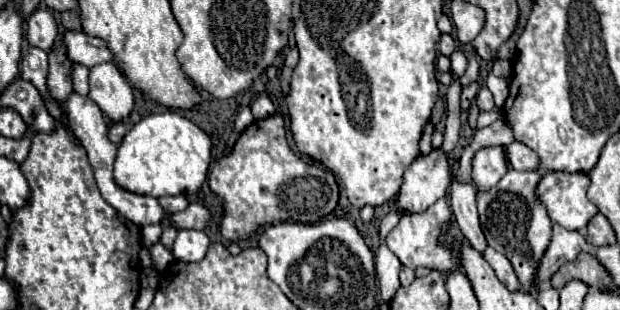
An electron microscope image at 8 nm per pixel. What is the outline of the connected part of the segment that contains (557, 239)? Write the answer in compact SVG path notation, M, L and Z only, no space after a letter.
M553 224L553 238L549 248L545 250L543 258L539 260L535 280L537 284L547 282L565 262L573 262L579 252L591 252L593 246L585 242L579 232L569 232L559 224Z

